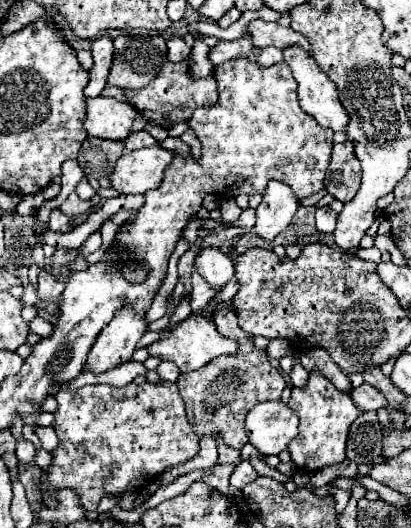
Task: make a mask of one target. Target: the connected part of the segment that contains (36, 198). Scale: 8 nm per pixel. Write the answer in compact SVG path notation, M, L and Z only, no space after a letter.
M32 193L32 195L26 195L22 199L22 203L18 205L18 215L34 215L36 213L36 207L40 207L42 203L42 193Z

